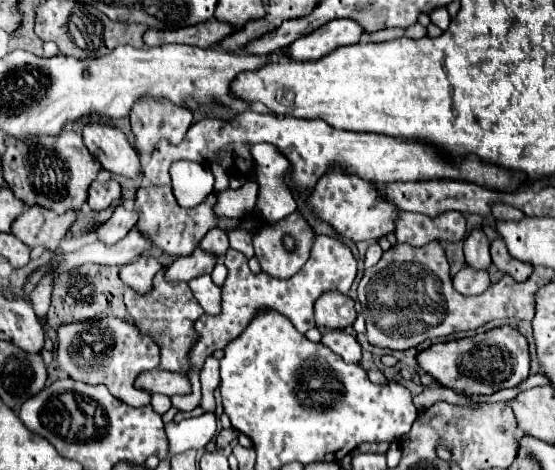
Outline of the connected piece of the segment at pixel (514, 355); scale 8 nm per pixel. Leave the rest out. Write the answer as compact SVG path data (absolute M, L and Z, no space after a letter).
M497 327L475 337L435 343L417 355L421 369L437 379L439 385L475 395L493 395L501 389L517 387L529 377L529 347L525 337L513 327Z

